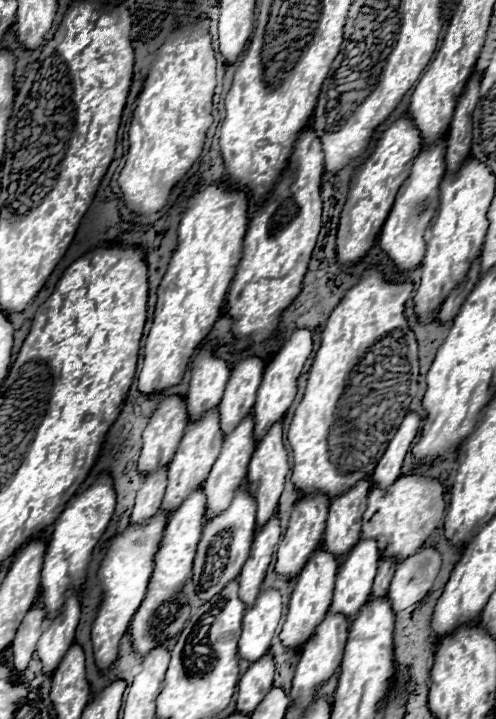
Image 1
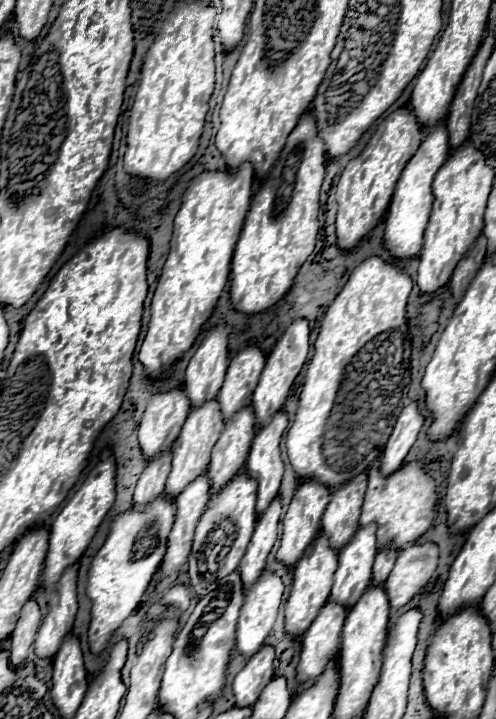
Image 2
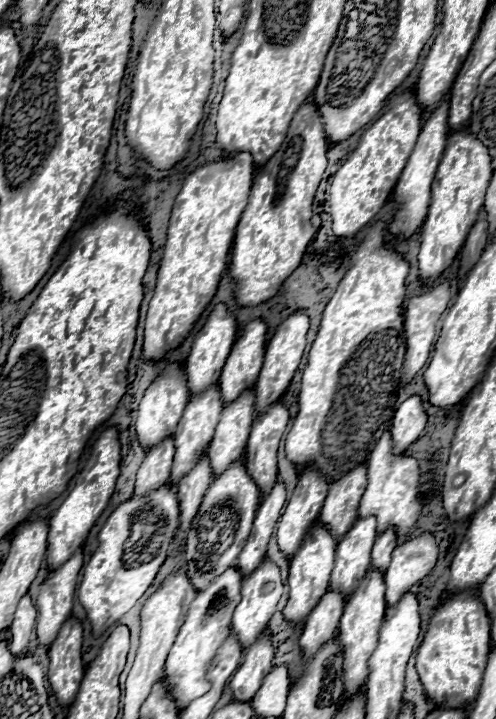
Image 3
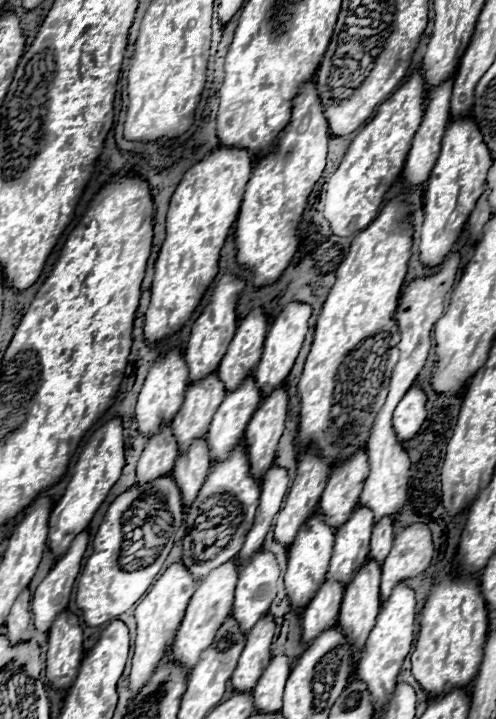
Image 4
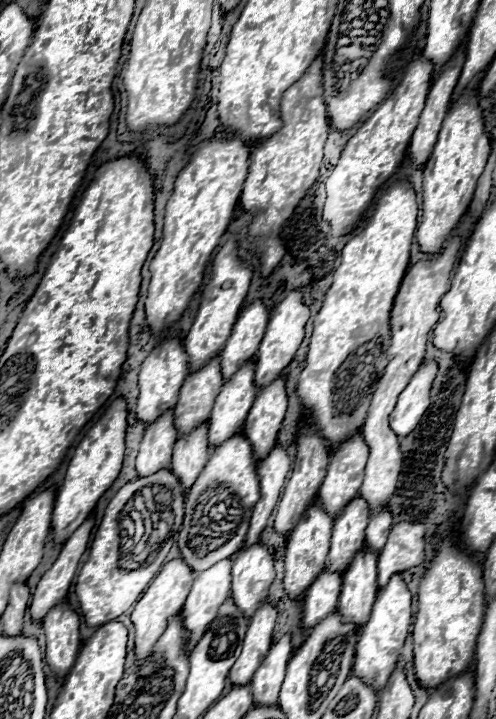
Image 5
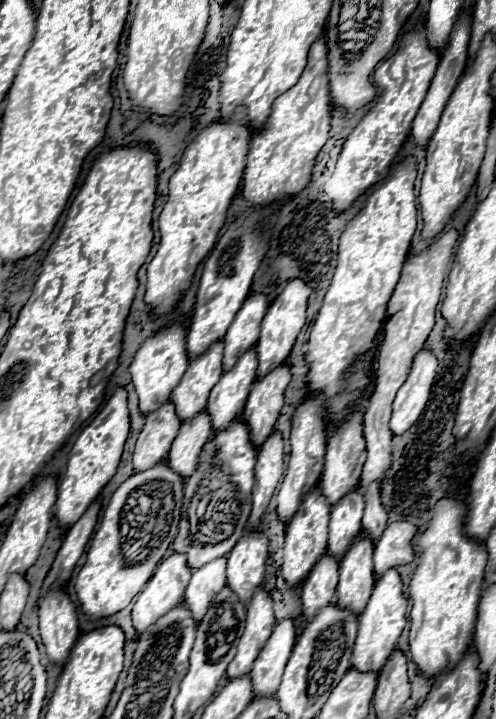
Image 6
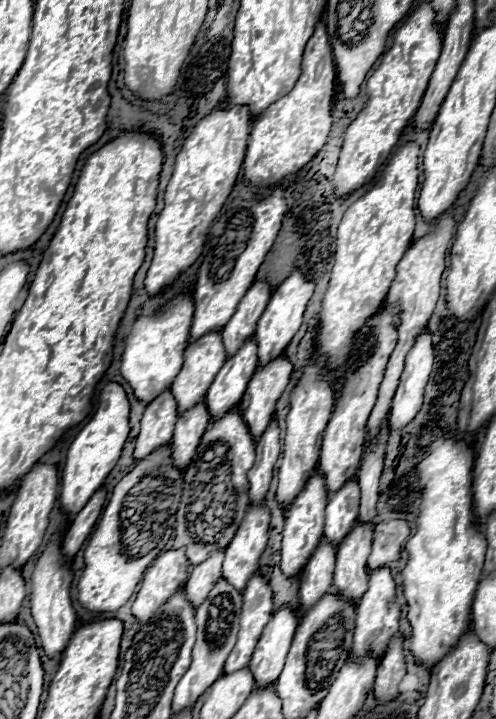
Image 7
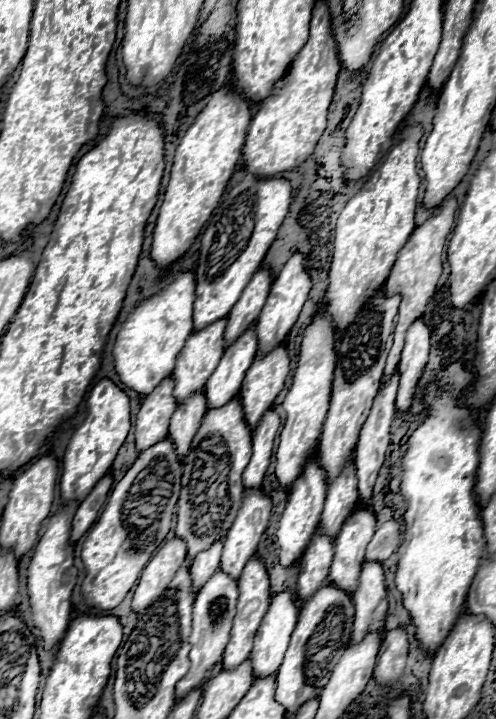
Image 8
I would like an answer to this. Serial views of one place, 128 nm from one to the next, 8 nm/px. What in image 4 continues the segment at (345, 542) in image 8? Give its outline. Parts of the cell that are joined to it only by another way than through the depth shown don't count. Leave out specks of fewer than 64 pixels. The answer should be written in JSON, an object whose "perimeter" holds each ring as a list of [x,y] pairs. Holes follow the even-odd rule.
{"perimeter":[[[368,560],[362,566],[362,570],[358,570],[358,574],[354,574],[354,578],[346,584],[342,606],[340,606],[340,616],[338,616],[338,626],[344,630],[346,638],[350,638],[350,642],[352,642],[354,666],[362,656],[362,650],[364,650],[370,630],[374,628],[378,610],[380,610],[380,564],[374,560]]]}

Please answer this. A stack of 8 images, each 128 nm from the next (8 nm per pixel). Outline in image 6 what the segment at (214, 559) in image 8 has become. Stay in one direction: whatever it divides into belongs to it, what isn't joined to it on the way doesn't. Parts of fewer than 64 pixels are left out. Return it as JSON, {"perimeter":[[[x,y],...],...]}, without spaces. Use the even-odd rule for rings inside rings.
{"perimeter":[[[226,556],[208,562],[206,566],[194,570],[192,580],[184,594],[184,606],[194,614],[194,620],[200,622],[206,614],[210,602],[226,586]]]}

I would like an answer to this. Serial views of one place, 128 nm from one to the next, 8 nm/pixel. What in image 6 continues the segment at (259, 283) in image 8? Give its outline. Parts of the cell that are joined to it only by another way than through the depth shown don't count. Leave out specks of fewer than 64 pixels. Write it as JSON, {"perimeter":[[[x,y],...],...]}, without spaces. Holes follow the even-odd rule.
{"perimeter":[[[252,294],[246,298],[242,308],[238,310],[234,322],[230,324],[224,342],[224,370],[230,370],[238,358],[256,346],[258,334],[260,334],[260,322],[266,314],[268,298],[264,294]]]}

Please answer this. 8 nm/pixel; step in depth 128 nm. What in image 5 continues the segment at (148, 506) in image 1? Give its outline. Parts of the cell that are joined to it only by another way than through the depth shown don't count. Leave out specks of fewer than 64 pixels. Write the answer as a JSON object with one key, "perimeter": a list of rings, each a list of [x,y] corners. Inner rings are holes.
{"perimeter":[[[166,410],[144,430],[144,438],[136,456],[138,474],[154,474],[154,470],[168,468],[176,440],[178,432],[174,428],[174,412]]]}

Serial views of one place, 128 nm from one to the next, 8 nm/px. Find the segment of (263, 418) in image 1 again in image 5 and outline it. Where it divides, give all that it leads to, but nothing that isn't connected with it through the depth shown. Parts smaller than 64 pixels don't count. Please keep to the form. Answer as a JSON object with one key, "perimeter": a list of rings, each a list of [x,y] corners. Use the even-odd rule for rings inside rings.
{"perimeter":[[[292,290],[272,312],[266,326],[266,334],[262,338],[258,358],[256,358],[256,386],[268,386],[274,378],[282,374],[282,370],[292,362],[302,338],[304,338],[304,326],[310,318],[308,306],[302,302],[302,292]]]}

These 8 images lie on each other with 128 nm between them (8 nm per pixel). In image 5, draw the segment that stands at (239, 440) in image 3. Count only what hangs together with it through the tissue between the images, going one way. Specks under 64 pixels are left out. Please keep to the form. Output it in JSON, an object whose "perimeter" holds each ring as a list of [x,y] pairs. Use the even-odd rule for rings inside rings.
{"perimeter":[[[254,360],[246,362],[230,380],[226,380],[216,396],[210,424],[210,444],[218,446],[242,430],[246,414],[256,398]]]}

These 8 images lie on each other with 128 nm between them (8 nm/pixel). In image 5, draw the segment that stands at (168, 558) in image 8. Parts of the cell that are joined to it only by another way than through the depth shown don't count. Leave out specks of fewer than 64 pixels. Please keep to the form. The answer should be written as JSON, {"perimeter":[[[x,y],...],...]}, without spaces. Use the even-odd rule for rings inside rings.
{"perimeter":[[[174,558],[174,560],[170,560],[162,566],[160,574],[152,580],[148,590],[144,590],[142,598],[136,602],[136,608],[132,612],[132,624],[136,628],[136,648],[134,648],[134,652],[136,652],[136,658],[138,658],[138,664],[142,664],[152,654],[152,646],[162,636],[162,632],[166,630],[168,618],[174,616],[174,614],[180,614],[194,578],[196,578],[196,574],[190,570],[190,566],[186,566],[182,558]]]}

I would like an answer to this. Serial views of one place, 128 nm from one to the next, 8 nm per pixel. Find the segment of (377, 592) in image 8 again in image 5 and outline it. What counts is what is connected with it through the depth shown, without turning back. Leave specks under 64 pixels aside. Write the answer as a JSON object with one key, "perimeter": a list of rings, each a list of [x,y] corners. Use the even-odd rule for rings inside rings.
{"perimeter":[[[394,574],[390,578],[390,582],[378,590],[370,620],[360,628],[360,640],[356,644],[352,674],[362,678],[374,690],[382,690],[382,686],[386,686],[392,670],[396,668],[400,648],[404,646],[410,624],[412,624],[412,594],[408,592],[400,574]]]}

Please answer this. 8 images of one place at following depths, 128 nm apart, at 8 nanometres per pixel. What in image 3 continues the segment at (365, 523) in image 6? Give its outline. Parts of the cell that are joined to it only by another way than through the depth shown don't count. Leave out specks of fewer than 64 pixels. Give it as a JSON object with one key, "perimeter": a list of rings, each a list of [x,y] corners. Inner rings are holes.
{"perimeter":[[[390,526],[382,534],[378,534],[374,548],[372,548],[372,568],[384,572],[386,566],[390,564],[392,550],[396,548],[396,530]]]}

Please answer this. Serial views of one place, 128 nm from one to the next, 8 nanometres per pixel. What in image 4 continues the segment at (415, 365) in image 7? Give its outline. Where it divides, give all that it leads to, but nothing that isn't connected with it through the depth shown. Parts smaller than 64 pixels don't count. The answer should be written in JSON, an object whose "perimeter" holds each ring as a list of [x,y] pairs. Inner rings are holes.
{"perimeter":[[[418,384],[404,394],[394,410],[394,430],[398,440],[410,440],[426,420],[426,394]]]}

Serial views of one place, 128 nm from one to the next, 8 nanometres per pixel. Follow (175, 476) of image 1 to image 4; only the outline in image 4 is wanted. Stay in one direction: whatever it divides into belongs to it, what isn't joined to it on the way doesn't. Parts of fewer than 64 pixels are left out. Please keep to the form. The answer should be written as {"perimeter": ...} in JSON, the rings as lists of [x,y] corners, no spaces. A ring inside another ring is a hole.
{"perimeter":[[[216,372],[188,386],[184,394],[184,404],[170,424],[180,450],[186,450],[196,438],[206,436],[212,416],[224,396],[226,388]]]}

